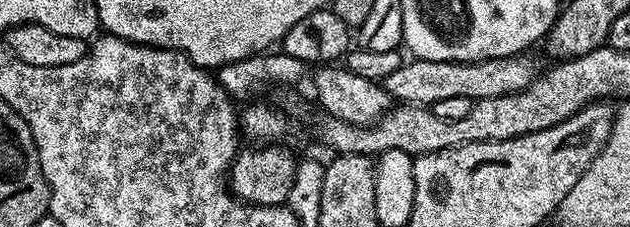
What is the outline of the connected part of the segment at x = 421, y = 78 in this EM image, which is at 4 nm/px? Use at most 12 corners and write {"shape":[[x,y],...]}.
{"shape":[[524,52],[480,62],[412,57],[381,85],[428,108],[516,94],[537,78]]}

